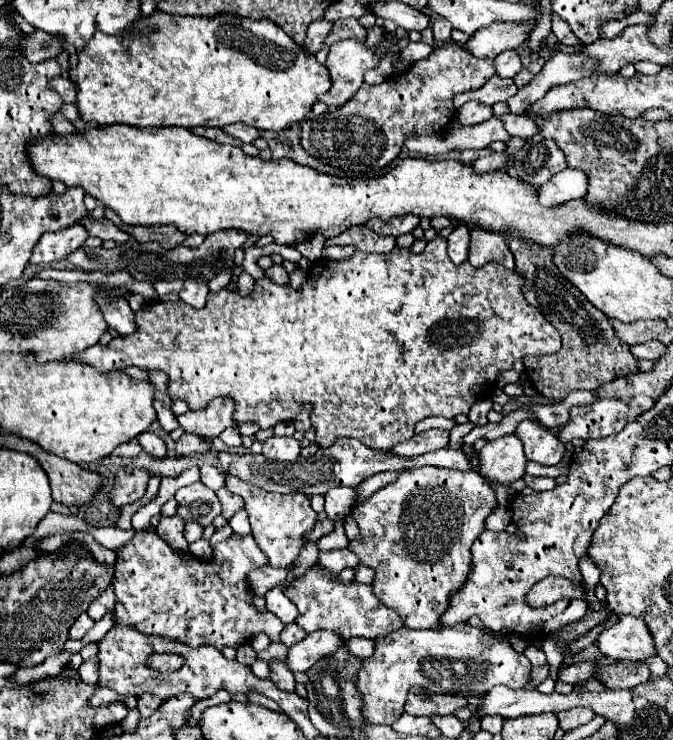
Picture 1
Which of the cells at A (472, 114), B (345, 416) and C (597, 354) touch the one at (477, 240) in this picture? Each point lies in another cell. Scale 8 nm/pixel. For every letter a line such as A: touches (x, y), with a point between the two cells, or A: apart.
A: apart
B: touches (489, 263)
C: touches (511, 252)

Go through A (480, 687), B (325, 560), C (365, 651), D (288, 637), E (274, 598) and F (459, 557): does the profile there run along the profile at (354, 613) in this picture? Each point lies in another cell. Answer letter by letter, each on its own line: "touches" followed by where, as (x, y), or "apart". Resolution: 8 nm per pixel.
A: touches (387, 633)
B: touches (327, 569)
C: touches (360, 637)
D: touches (301, 627)
E: touches (292, 603)
F: touches (387, 605)

